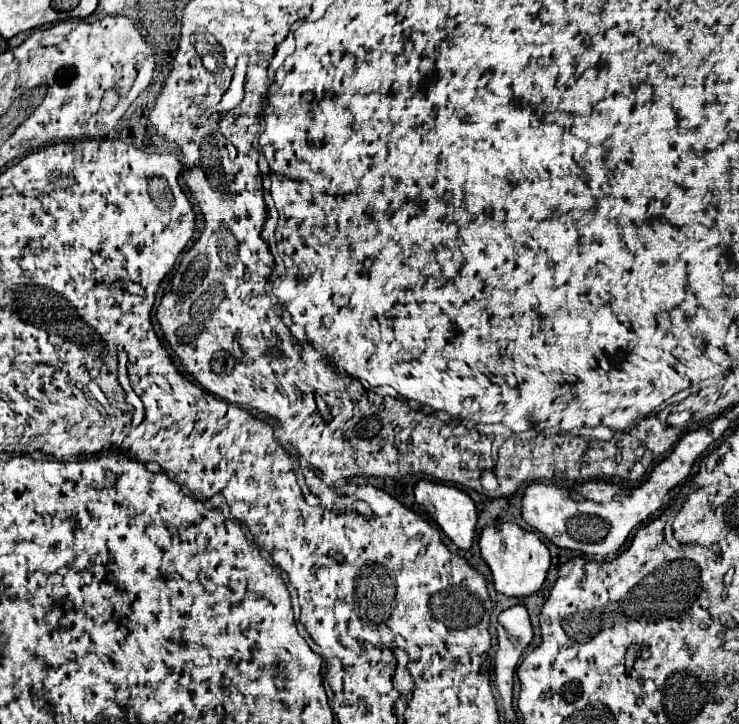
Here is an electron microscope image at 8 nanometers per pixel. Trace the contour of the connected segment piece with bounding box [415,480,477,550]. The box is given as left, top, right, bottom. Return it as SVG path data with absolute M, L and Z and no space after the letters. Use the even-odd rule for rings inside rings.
M419 480L415 486L415 500L419 506L431 504L435 508L435 522L457 548L469 550L473 546L477 508L463 490L431 480Z

